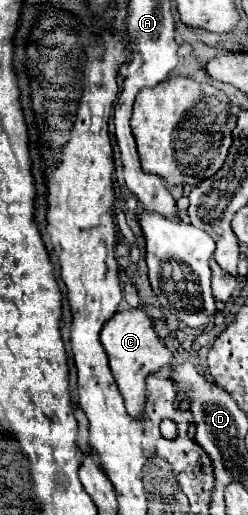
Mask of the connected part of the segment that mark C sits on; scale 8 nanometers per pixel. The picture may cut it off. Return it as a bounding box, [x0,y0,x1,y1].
[101,308,173,420]

